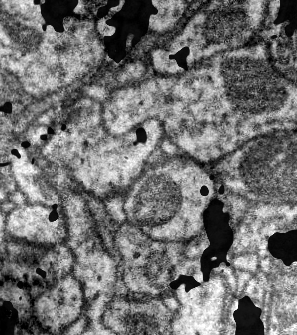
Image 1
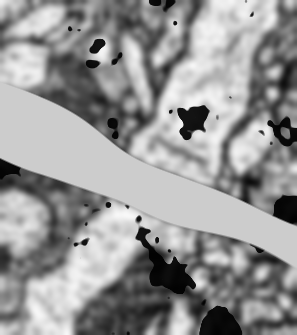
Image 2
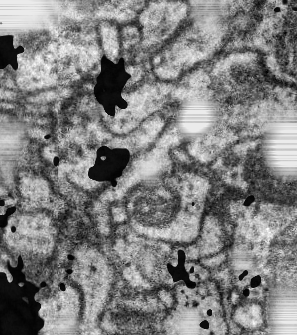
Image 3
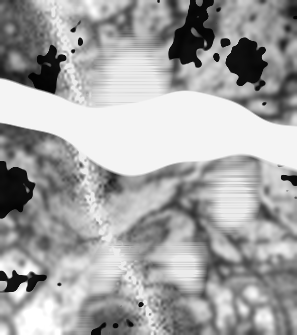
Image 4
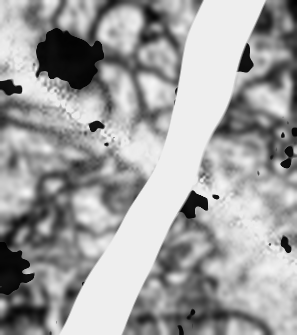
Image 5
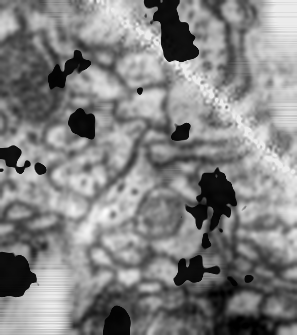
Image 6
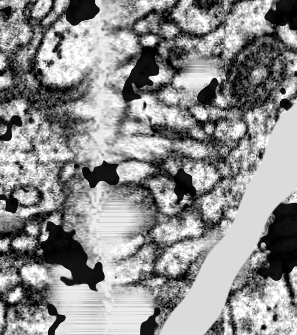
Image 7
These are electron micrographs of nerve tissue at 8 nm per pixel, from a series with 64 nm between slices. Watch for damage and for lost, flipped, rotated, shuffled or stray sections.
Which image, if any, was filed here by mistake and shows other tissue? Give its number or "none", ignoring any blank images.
2

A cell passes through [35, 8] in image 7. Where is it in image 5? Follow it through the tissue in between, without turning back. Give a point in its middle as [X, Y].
[49, 4]

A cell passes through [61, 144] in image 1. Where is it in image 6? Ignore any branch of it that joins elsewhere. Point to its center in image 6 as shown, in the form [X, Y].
[88, 172]

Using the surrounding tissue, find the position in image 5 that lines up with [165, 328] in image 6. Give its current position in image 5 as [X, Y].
[151, 326]

